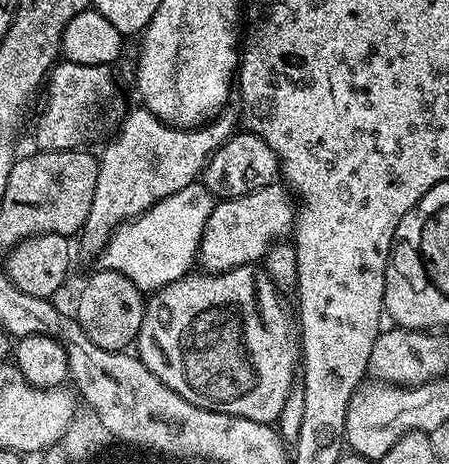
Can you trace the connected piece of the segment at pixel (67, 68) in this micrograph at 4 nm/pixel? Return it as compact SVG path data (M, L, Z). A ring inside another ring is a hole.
M64 59L51 69L46 81L47 97L35 120L35 145L40 152L65 152L78 149L87 140L87 123L102 100L111 96L115 80L105 65L78 65Z

